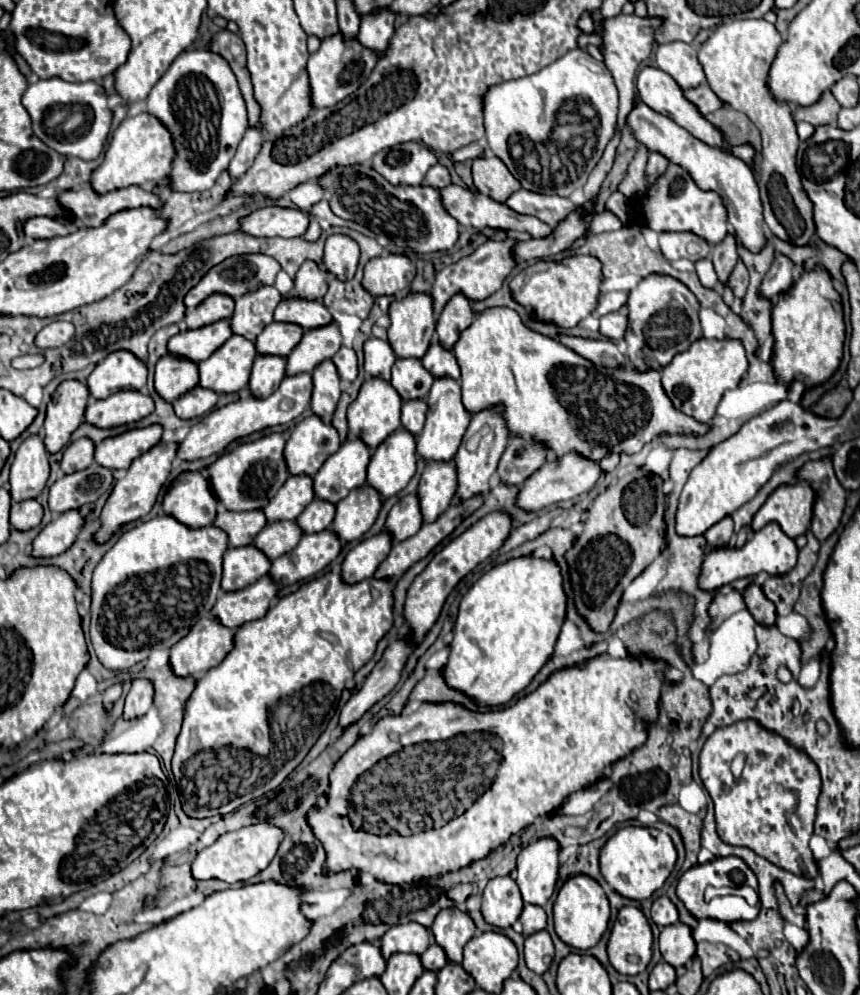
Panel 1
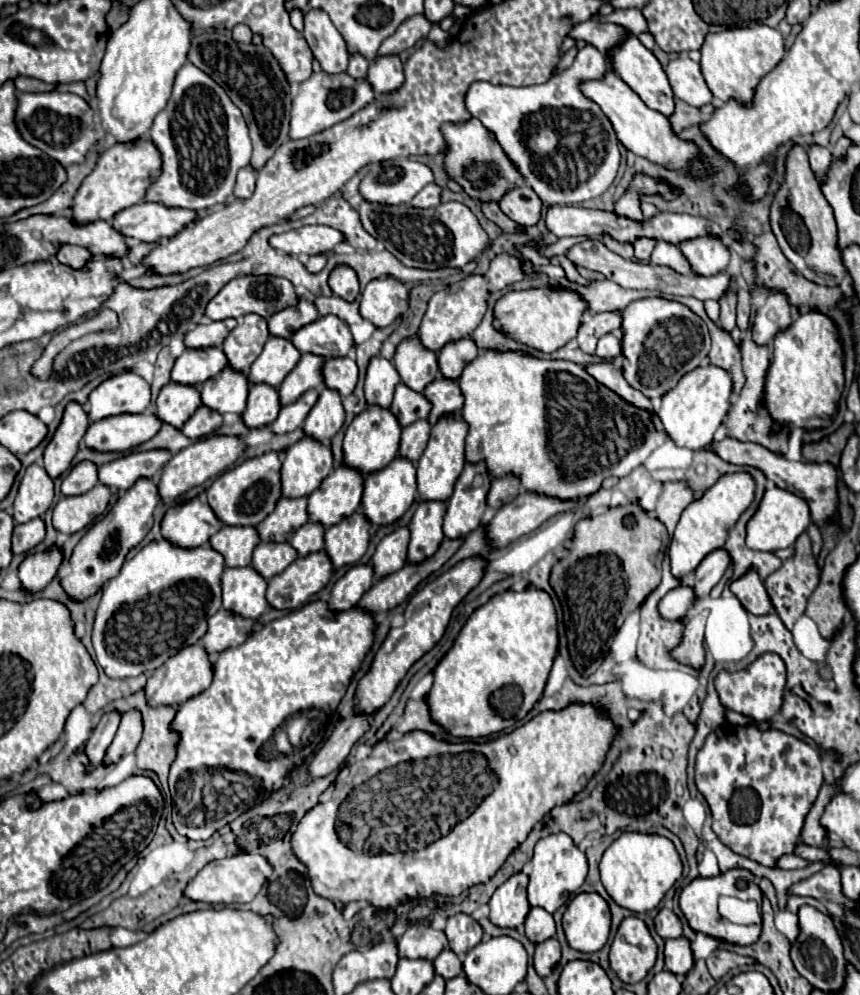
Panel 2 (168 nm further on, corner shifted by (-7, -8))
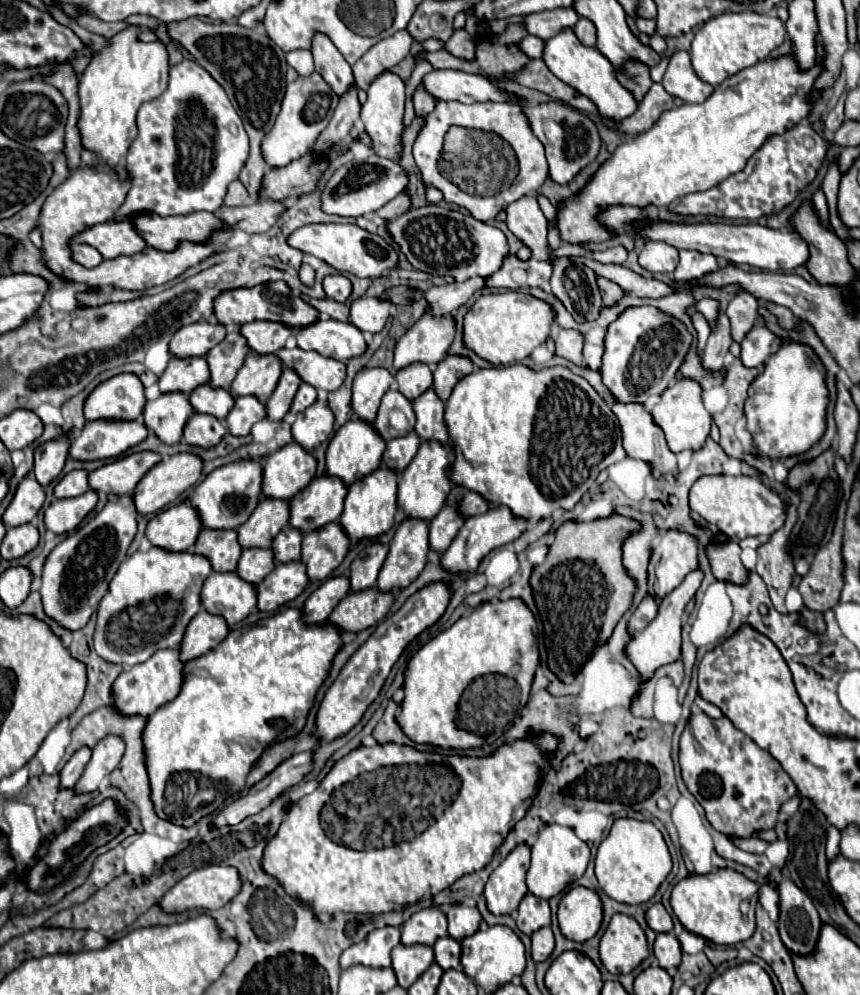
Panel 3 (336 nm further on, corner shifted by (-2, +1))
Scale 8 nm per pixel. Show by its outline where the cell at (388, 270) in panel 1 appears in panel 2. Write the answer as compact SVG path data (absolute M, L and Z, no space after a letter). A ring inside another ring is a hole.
M378 278L372 280L362 298L360 298L360 316L366 318L368 322L372 322L376 328L386 328L390 326L400 314L404 314L408 310L408 288L404 282L394 282L392 278Z

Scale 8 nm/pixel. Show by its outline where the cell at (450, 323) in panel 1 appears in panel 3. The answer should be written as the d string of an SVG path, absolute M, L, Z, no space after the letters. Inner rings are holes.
M447 355L443 361L439 361L439 365L433 371L433 379L435 379L433 387L437 395L443 401L447 401L455 383L473 371L475 371L475 365L471 363L471 359L461 357L461 355Z

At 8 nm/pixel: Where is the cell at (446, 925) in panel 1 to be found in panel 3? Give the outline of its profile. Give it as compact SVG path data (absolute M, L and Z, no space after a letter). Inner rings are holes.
M453 905L447 911L447 921L449 921L449 935L455 937L457 941L461 941L479 929L481 913L477 911L477 907Z

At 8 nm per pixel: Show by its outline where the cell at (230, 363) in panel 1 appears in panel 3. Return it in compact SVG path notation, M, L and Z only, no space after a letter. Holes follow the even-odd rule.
M199 385L199 389L189 395L189 401L195 411L215 415L217 419L225 419L235 403L229 389L211 389L211 385Z

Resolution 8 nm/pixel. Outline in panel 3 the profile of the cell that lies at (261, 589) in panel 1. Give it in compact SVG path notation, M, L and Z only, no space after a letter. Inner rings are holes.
M201 609L185 631L181 643L181 659L191 661L205 655L215 645L219 645L219 641L223 641L227 633L229 633L229 625L227 621L223 621L223 617Z

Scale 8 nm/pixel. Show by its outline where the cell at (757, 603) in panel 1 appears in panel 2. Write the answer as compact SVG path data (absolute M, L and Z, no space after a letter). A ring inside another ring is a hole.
M752 568L738 580L732 580L730 590L742 602L742 606L752 614L770 614L774 610L768 592L764 590L764 582Z

